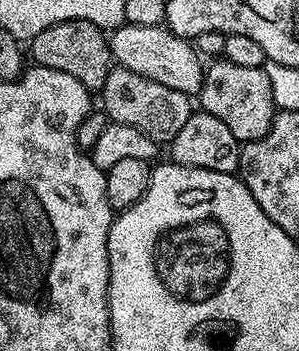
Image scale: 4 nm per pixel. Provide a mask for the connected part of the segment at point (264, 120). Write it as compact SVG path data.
M223 60L207 63L200 85L198 106L199 109L210 112L210 116L218 116L218 120L222 120L222 124L226 124L226 128L230 128L230 132L234 132L242 144L266 136L278 113L270 80L262 68L241 68L238 64Z

